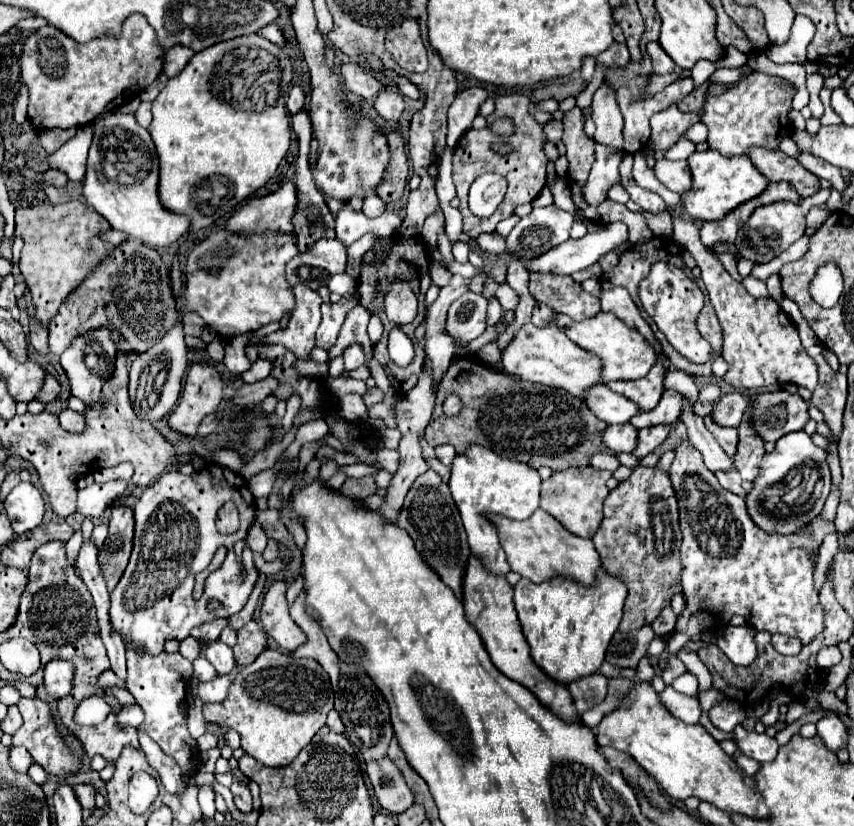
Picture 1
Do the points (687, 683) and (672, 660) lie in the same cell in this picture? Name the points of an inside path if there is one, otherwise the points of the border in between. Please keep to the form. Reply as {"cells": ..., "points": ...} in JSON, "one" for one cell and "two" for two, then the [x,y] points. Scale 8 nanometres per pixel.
{"cells":"two","points":[[671,686],[671,683],[677,677],[680,677],[681,675],[683,675],[683,673],[687,672]]}

